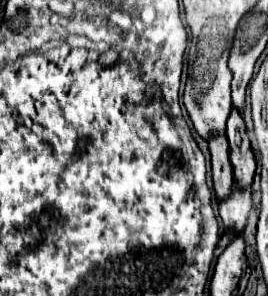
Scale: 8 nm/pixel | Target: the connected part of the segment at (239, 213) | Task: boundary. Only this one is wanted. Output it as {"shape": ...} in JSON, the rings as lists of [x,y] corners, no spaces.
{"shape":[[[232,190],[230,198],[220,202],[220,218],[228,232],[242,234],[244,226],[248,222],[248,214],[252,210],[252,198],[250,190]]]}

